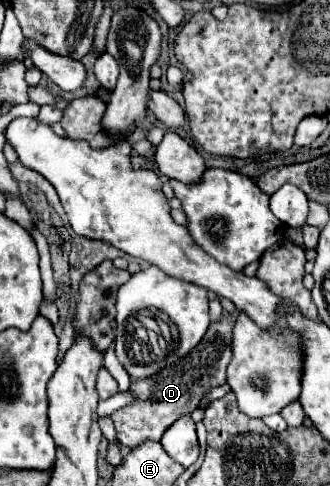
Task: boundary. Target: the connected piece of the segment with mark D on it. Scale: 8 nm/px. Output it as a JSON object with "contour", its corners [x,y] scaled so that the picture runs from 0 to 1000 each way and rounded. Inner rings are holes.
{"contour":[[[718,646],[670,650],[670,658],[639,663],[615,700],[530,749],[500,753],[458,778],[397,778],[397,807],[415,819],[409,831],[361,840],[336,864],[355,885],[355,905],[367,918],[415,922],[421,909],[439,905],[488,905],[500,885],[536,868],[555,852],[579,852],[603,840],[609,819],[658,794],[682,790],[682,761],[700,745],[700,695],[706,671],[718,663]]]}

